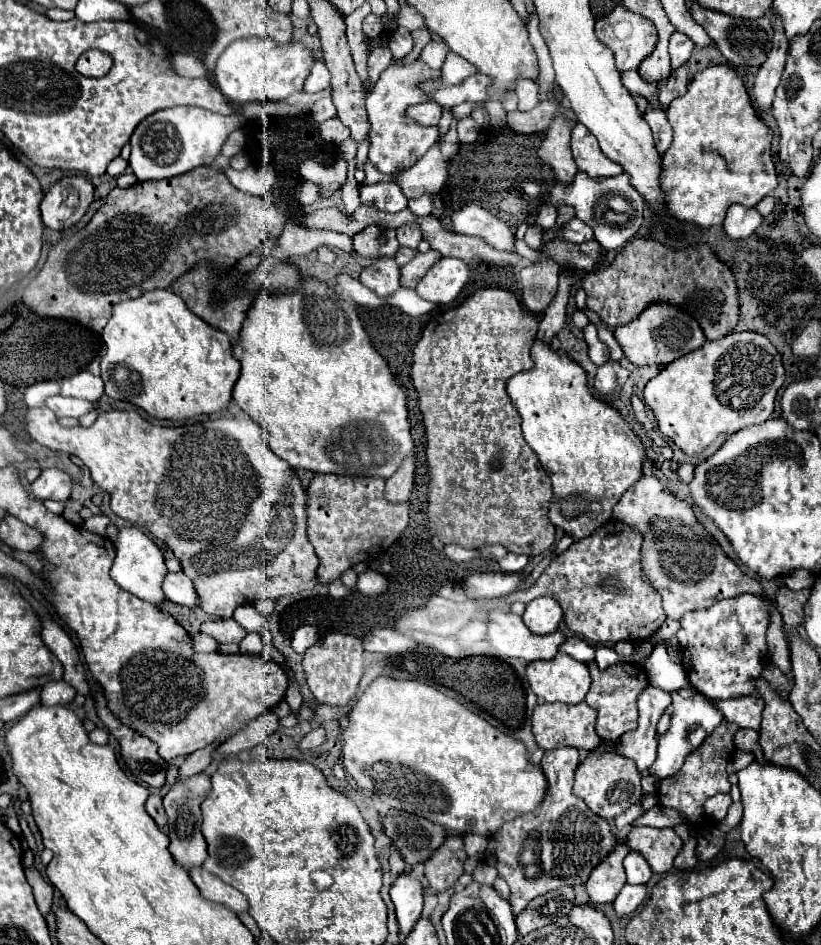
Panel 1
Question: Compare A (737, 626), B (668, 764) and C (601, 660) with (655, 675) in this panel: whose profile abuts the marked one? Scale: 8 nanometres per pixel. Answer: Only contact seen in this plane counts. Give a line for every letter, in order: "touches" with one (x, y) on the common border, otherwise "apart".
A: touches (685, 672)
B: touches (679, 687)
C: apart

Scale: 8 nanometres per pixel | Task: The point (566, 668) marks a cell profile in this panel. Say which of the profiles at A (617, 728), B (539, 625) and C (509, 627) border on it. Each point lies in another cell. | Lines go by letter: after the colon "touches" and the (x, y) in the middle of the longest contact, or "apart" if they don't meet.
A: touches (591, 680)
B: apart
C: touches (546, 658)

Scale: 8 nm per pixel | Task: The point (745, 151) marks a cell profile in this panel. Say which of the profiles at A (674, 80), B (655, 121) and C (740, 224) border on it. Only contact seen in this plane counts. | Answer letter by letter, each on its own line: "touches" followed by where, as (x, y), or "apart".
A: touches (680, 96)
B: touches (672, 131)
C: touches (734, 204)

